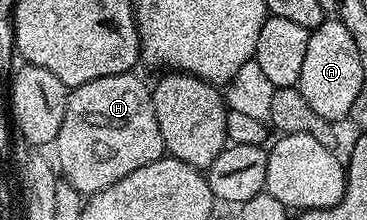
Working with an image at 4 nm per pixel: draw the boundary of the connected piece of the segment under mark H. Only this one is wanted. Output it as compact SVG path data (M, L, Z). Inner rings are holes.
M119 73L111 77L95 77L95 81L72 88L55 150L55 163L63 179L85 197L115 185L115 181L123 181L127 173L135 173L135 169L143 169L143 165L151 165L151 161L162 158L166 154L165 142L163 133L159 133L159 121L155 117L153 97L147 83L145 87L137 73Z

